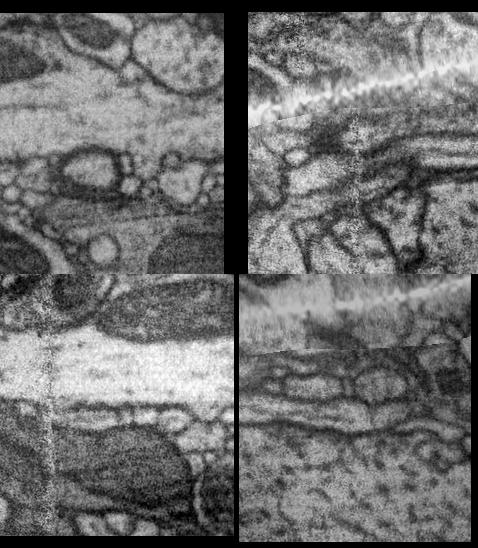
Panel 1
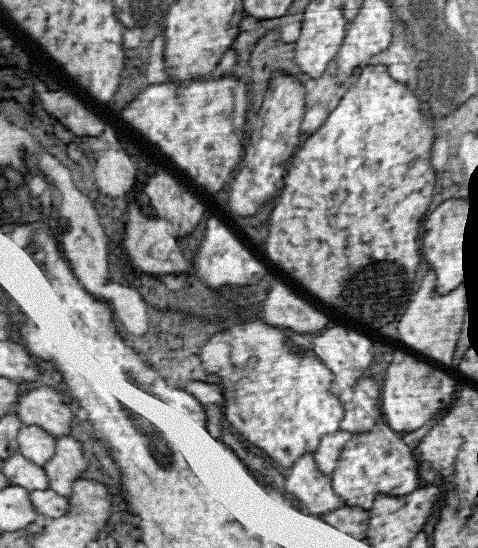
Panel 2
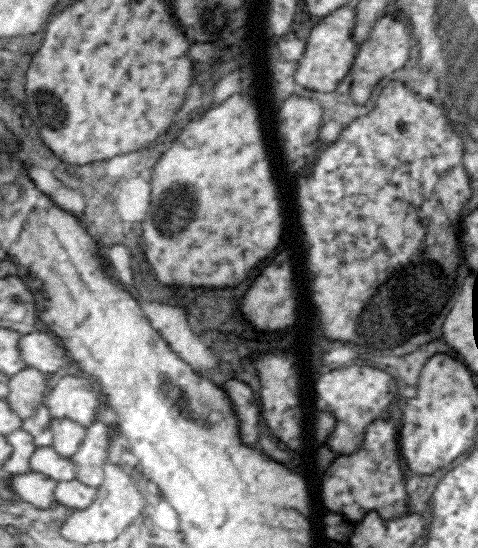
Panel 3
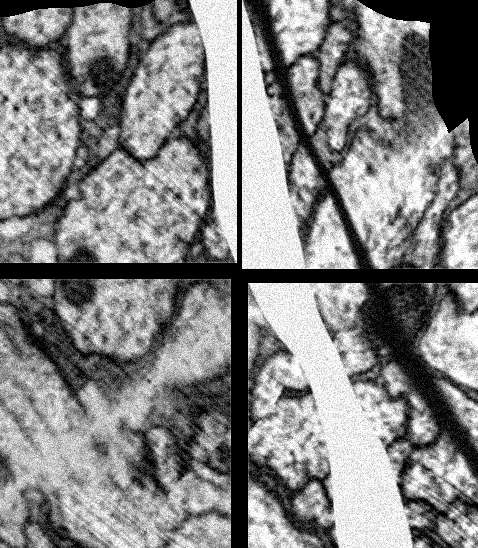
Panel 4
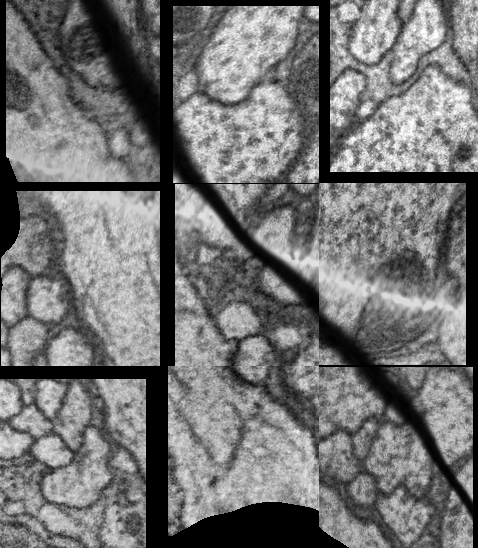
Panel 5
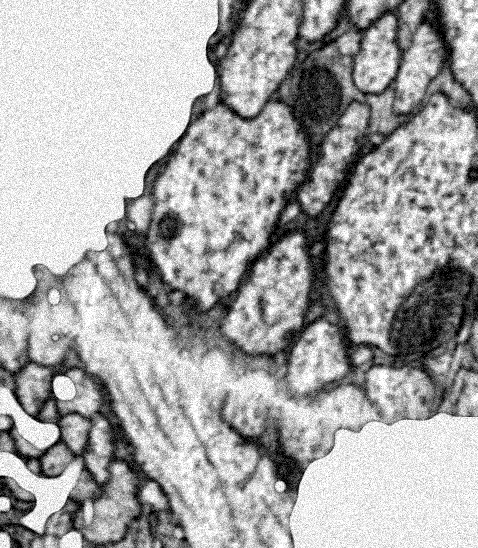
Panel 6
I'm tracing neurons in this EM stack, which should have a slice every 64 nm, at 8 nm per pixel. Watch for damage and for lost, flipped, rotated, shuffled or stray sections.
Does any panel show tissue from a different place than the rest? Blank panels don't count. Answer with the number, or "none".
1

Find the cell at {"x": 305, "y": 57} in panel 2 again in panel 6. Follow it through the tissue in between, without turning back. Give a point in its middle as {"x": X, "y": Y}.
{"x": 376, "y": 65}

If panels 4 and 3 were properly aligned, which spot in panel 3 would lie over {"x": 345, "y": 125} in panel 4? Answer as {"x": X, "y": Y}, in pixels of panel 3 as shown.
{"x": 376, "y": 82}

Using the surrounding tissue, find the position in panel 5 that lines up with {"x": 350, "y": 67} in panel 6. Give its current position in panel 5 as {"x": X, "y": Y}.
{"x": 349, "y": 36}

